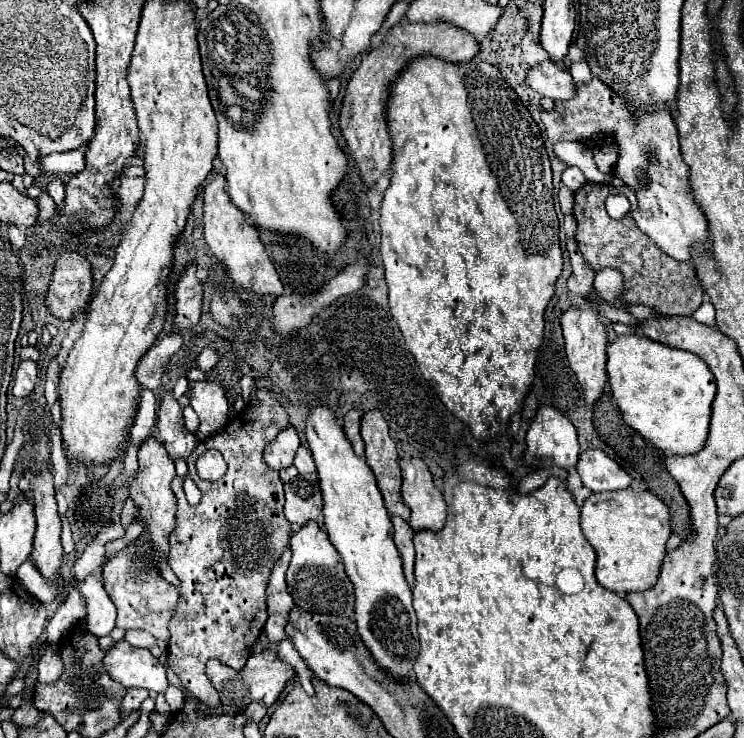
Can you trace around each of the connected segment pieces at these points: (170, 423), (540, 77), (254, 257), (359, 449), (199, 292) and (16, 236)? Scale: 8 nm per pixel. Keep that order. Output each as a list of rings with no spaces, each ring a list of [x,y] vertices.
[[[171,392],[163,394],[163,402],[159,406],[159,438],[165,444],[167,454],[173,460],[187,460],[187,456],[193,452],[197,438],[193,432],[189,432],[183,424],[183,414],[181,406],[177,404],[175,396]]]
[[[551,60],[529,68],[525,82],[539,96],[549,96],[553,100],[567,100],[567,96],[575,94],[575,82],[569,70]]]
[[[215,172],[207,180],[207,186],[203,188],[203,204],[205,204],[205,214],[203,214],[203,228],[205,228],[205,242],[209,244],[211,252],[227,266],[231,280],[247,290],[253,290],[261,296],[281,296],[283,294],[283,284],[279,280],[277,268],[269,254],[265,252],[263,242],[259,240],[259,232],[255,226],[245,222],[243,212],[231,204],[227,192],[225,192],[225,176]]]
[[[351,410],[345,420],[343,420],[343,432],[347,436],[347,440],[351,442],[353,450],[357,456],[365,454],[365,446],[363,446],[363,438],[359,434],[359,424],[361,424],[361,412],[359,410]]]
[[[189,262],[185,266],[185,272],[177,280],[175,286],[175,328],[191,328],[201,318],[201,298],[203,298],[203,286],[195,276],[197,266],[195,262]]]
[[[9,226],[9,242],[15,246],[15,248],[21,248],[25,244],[25,238],[27,238],[27,228],[17,228],[17,226]]]

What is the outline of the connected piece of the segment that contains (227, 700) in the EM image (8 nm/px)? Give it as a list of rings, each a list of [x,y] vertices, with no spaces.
[[[265,650],[261,654],[251,654],[247,664],[241,670],[233,670],[233,668],[221,664],[219,660],[209,660],[207,674],[221,696],[221,704],[237,706],[237,708],[245,708],[253,702],[263,702],[269,708],[279,698],[281,690],[285,688],[285,682],[295,676],[293,668],[285,662],[279,662],[275,652],[269,652],[269,650]]]

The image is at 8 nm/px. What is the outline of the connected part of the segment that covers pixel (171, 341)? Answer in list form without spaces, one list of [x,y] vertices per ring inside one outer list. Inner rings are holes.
[[[169,334],[163,340],[165,340],[165,346],[157,344],[153,348],[149,348],[147,354],[139,360],[137,370],[135,370],[137,382],[151,388],[151,390],[155,390],[159,386],[159,380],[163,376],[167,362],[181,348],[181,338],[177,334]]]

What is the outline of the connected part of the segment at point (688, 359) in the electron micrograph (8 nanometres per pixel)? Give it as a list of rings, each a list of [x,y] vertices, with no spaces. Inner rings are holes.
[[[617,336],[607,346],[607,372],[623,420],[663,452],[697,454],[709,436],[711,402],[717,384],[707,364],[693,352],[653,342],[647,336]]]

